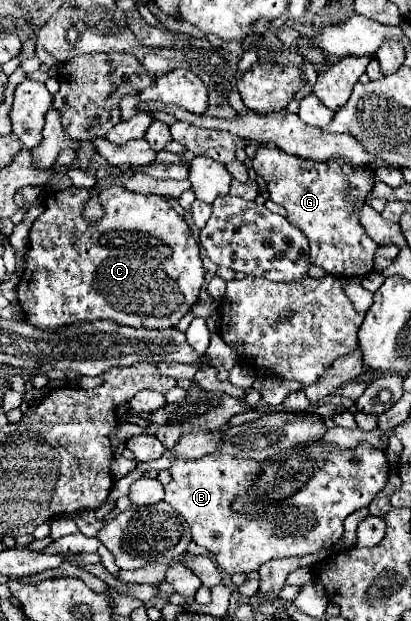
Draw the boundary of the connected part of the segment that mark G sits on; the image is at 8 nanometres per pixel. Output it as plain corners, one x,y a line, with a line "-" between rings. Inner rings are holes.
264,145
264,147
258,147
256,157
252,159
252,167
254,167
254,171
256,171
258,175
262,175
262,177
266,179
268,191
270,191
270,201
282,205
282,207
288,211
288,217
286,217
286,219
288,219
294,227
298,227
298,229
308,237
308,241
310,241
310,263
312,263
312,265
320,265
322,269
326,269
330,275
336,275
336,277
360,277
360,279
364,279
364,277
368,277
368,275
374,271
374,253
376,253
376,249
378,249
378,243
372,241
372,239
364,233
364,227
360,225
360,221
358,221
358,217
356,217
356,207
366,201
366,197
368,197
368,193
370,193
370,189
372,189
372,185
374,185
372,177
366,173
368,167
354,167
354,165
348,165
348,161
342,161
342,159
336,159
336,161
308,161
308,159
300,159
300,157
288,155
288,153
280,151
280,149
276,149
276,147
266,147
266,145

